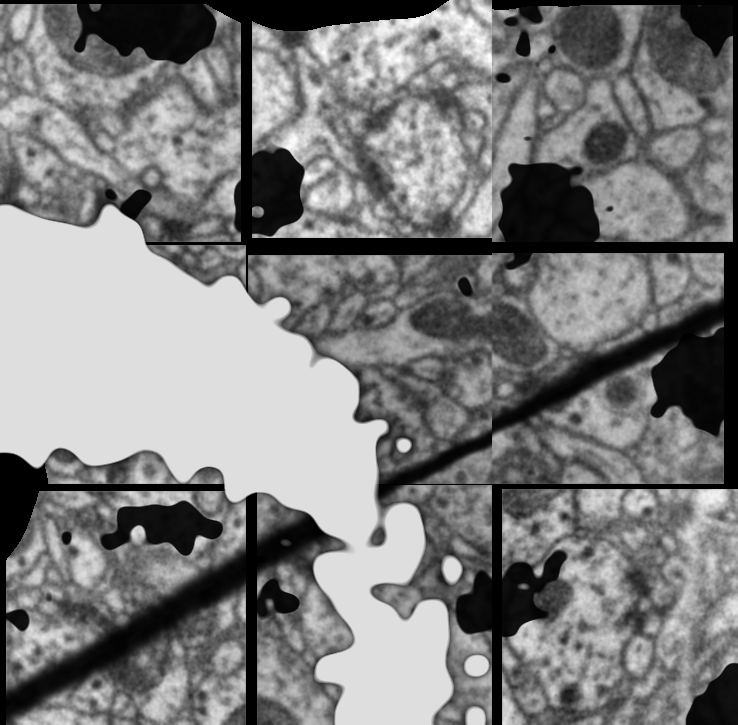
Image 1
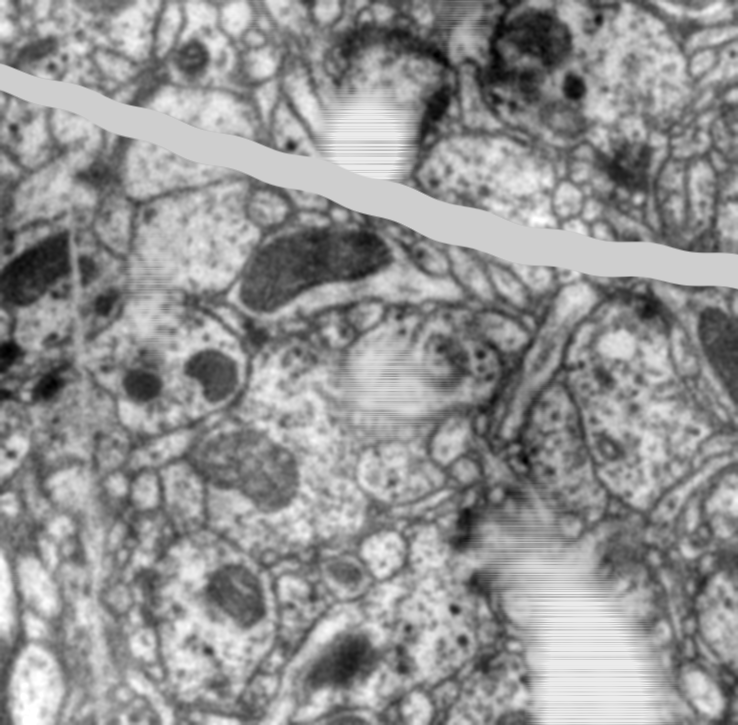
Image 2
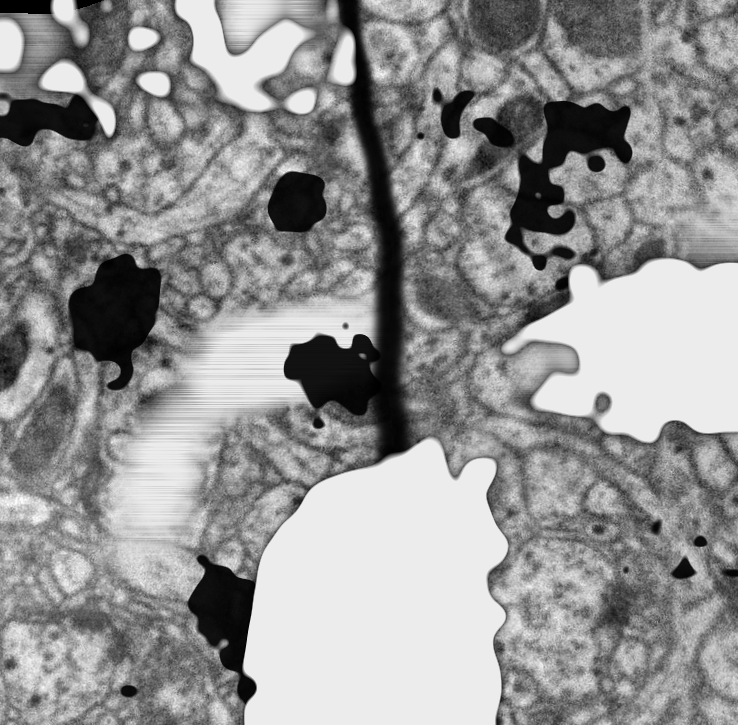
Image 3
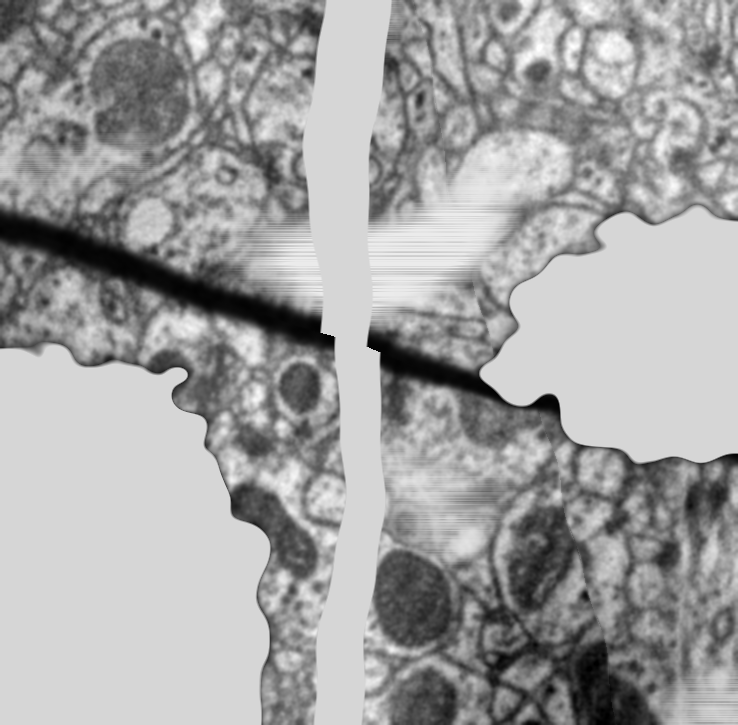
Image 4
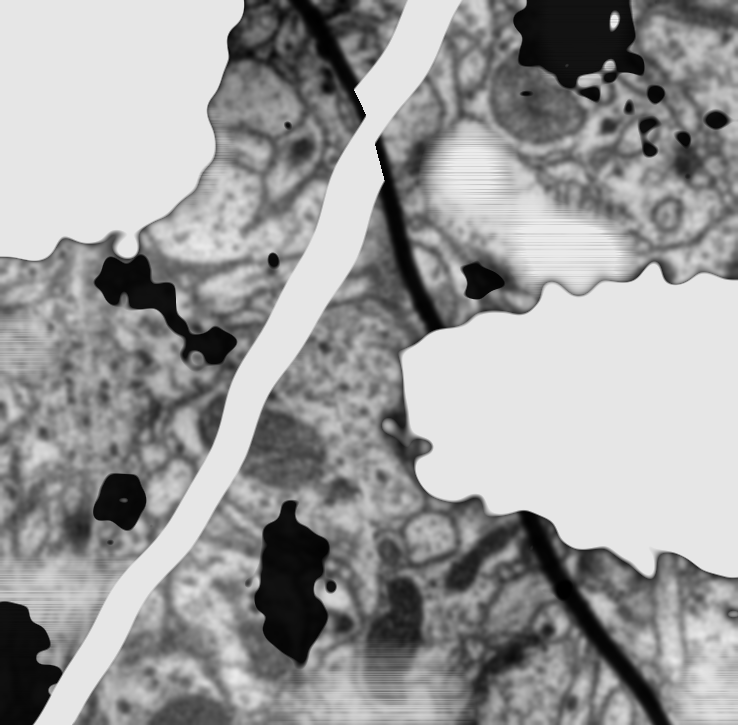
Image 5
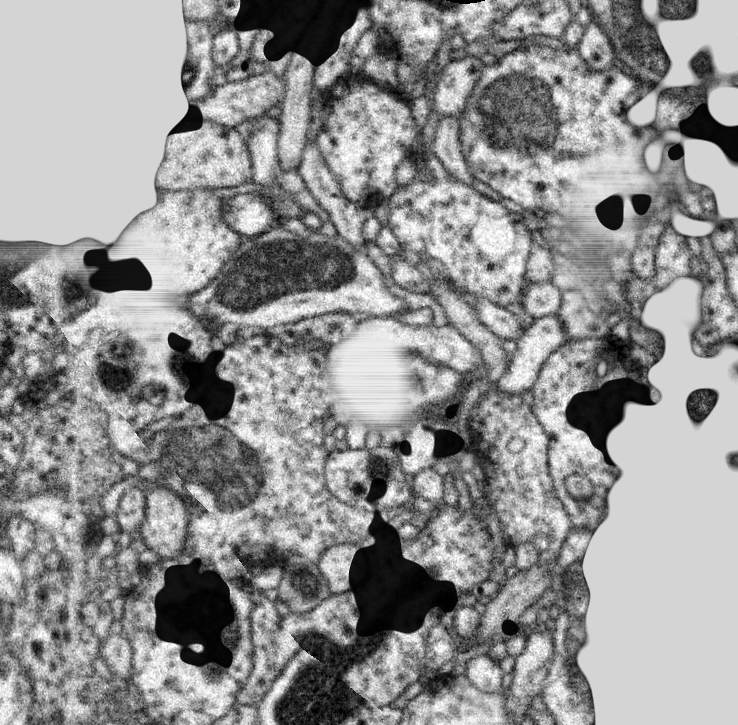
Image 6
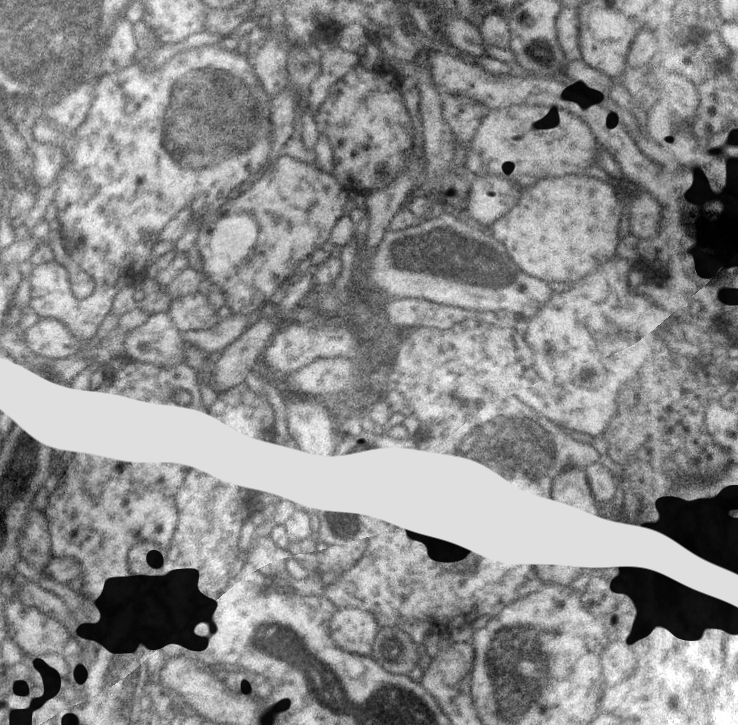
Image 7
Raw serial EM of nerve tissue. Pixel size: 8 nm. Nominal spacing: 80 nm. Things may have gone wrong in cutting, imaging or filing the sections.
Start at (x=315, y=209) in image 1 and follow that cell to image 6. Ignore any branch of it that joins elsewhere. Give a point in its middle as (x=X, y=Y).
(x=447, y=142)

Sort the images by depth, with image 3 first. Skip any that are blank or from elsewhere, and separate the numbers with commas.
3, 1, 2, 6, 7, 4, 5

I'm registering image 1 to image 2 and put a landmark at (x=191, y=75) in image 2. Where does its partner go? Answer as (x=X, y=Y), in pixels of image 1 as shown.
(x=610, y=150)

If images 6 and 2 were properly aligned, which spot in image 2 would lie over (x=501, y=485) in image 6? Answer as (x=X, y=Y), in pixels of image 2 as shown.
(x=538, y=463)

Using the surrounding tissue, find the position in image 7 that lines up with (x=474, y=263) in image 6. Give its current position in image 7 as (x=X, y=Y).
(x=257, y=262)

